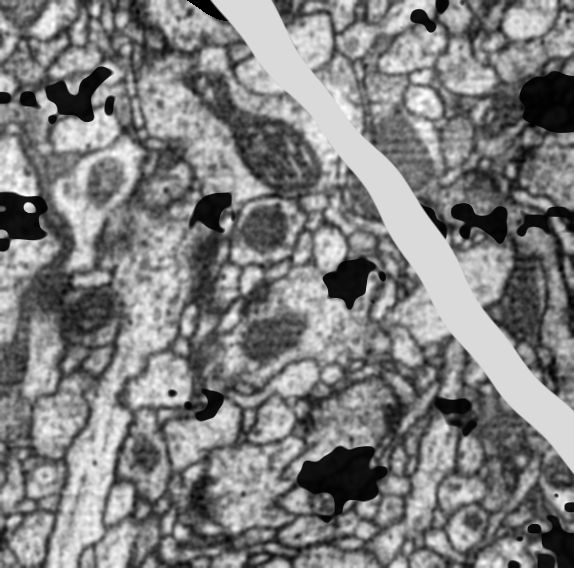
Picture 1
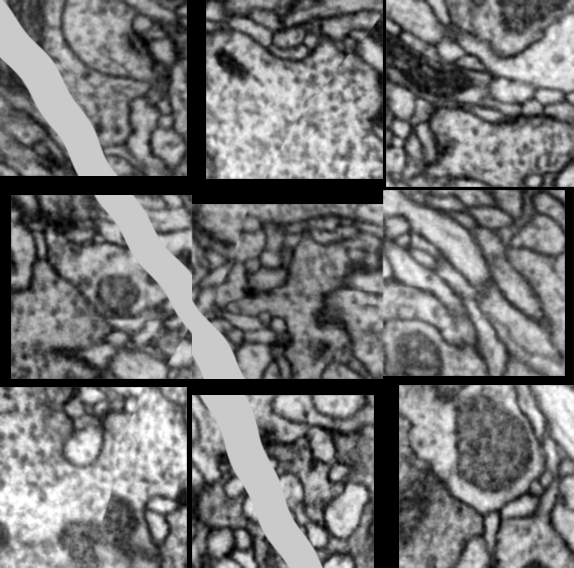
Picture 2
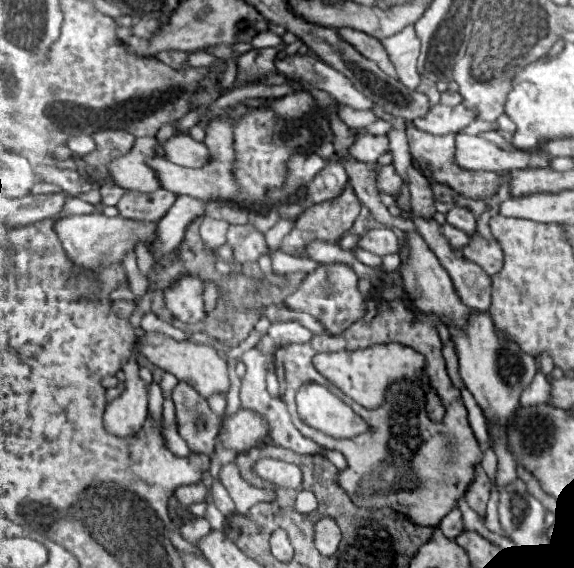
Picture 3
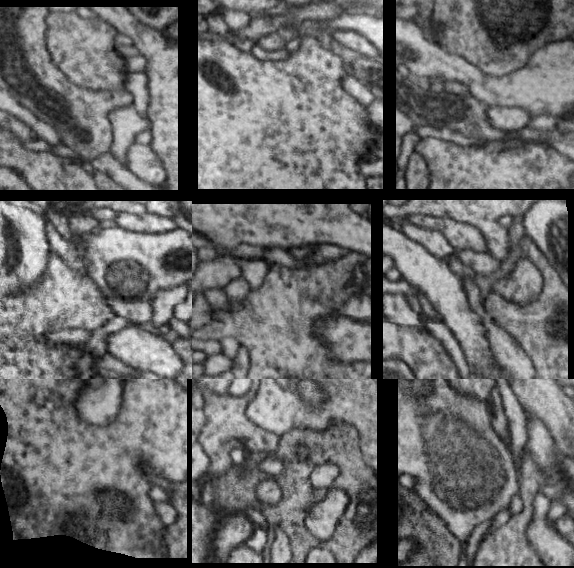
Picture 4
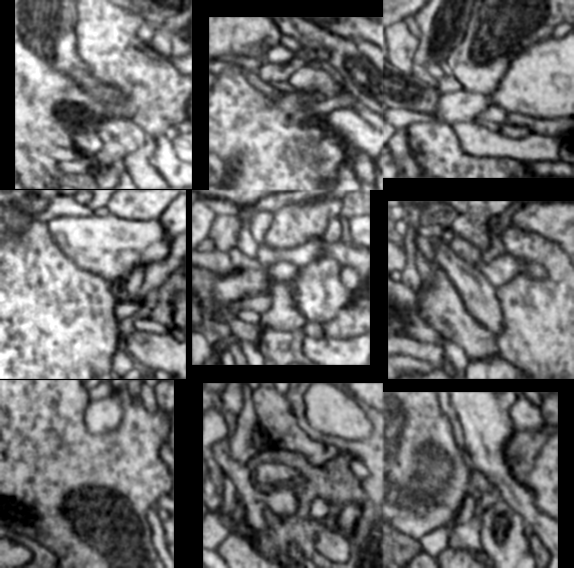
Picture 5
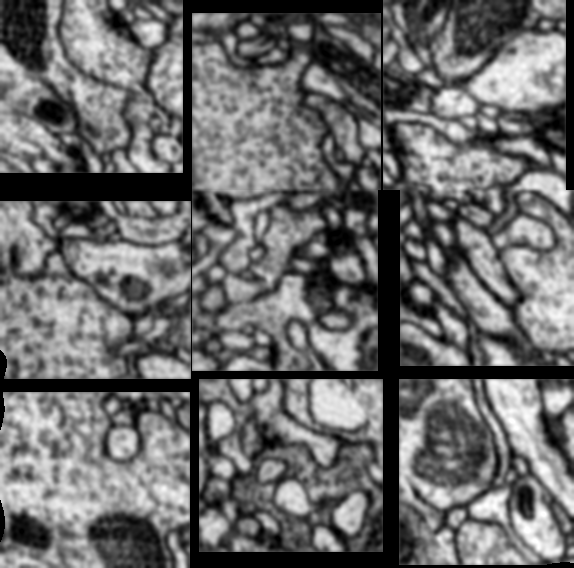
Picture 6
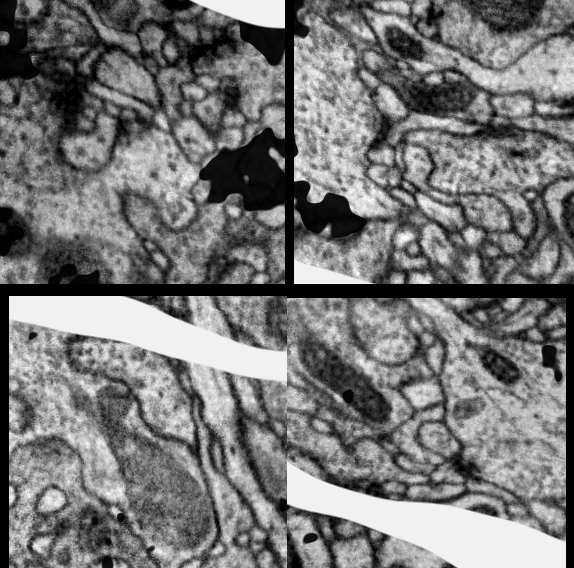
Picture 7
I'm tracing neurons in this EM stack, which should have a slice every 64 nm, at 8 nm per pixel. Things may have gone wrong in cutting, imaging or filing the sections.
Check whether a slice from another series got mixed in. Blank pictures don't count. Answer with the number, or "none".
1

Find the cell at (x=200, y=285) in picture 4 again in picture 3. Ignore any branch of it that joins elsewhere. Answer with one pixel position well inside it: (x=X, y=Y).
(x=247, y=241)

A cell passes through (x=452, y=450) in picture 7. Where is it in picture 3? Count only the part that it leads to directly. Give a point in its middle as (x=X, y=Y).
(x=183, y=150)

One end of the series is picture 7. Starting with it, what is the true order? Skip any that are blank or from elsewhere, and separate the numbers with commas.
7, 4, 2, 6, 5, 3

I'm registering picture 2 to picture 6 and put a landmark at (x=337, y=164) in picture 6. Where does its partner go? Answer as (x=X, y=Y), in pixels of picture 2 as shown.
(x=378, y=135)

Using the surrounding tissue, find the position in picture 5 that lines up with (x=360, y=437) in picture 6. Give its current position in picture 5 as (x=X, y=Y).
(x=357, y=443)

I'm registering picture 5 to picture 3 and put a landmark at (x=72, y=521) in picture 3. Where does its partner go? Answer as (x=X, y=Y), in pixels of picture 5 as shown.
(x=55, y=521)

